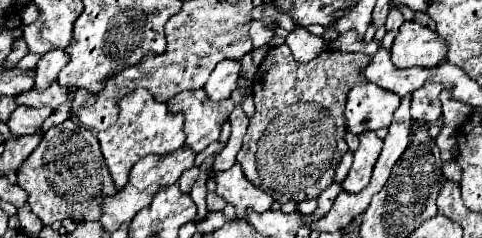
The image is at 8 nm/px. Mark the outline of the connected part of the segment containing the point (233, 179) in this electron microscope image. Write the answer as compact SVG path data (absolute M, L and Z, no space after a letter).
M234 163L228 171L218 171L212 175L216 181L216 193L224 197L228 203L236 207L236 213L242 215L246 209L252 209L256 213L268 211L274 199L254 187L242 173L240 163Z

